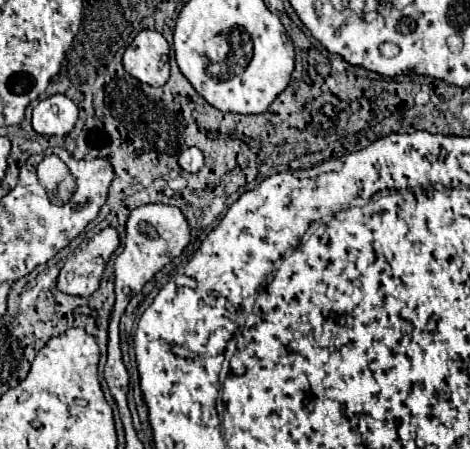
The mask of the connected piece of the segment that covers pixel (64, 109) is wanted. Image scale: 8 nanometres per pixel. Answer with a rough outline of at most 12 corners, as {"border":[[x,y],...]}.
{"border":[[66,95],[42,99],[32,113],[40,135],[64,137],[78,107]]}

